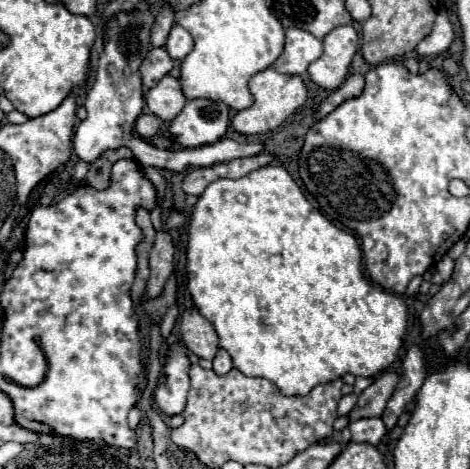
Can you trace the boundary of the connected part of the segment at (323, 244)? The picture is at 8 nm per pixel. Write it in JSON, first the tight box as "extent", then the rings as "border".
{"extent":[187,165,405,395],"border":[[[267,165],[241,179],[217,179],[205,189],[189,221],[187,271],[193,301],[215,325],[219,347],[231,355],[233,367],[247,377],[269,379],[283,395],[307,395],[315,385],[345,373],[373,377],[397,359],[403,345],[405,301],[363,275],[359,241],[319,213],[281,165]]]}

